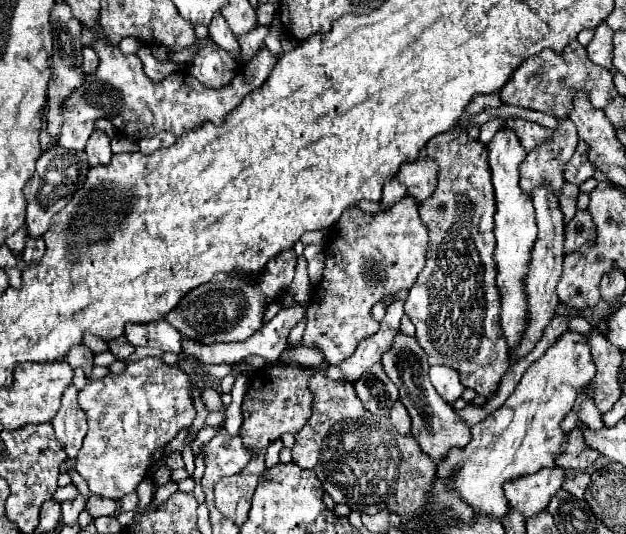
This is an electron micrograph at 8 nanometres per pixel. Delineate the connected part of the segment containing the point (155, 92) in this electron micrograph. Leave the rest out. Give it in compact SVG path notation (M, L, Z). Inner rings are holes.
M96 31L92 48L100 56L98 69L92 75L86 75L82 89L74 89L74 93L66 97L66 117L64 117L58 137L50 137L46 109L42 111L40 145L44 151L50 147L66 147L74 151L84 149L94 129L96 119L112 119L116 129L120 129L123 134L134 139L152 137L160 131L172 131L174 135L180 135L186 131L184 129L186 125L194 125L202 121L214 121L216 125L224 123L226 115L242 101L242 97L258 89L268 79L272 67L276 65L274 57L264 47L242 67L242 73L238 73L226 87L210 89L210 87L204 87L188 71L178 71L166 77L162 83L152 83L144 75L142 61L138 59L138 55L124 55L118 47L110 47L102 31ZM198 95L200 95L200 101L194 99ZM210 97L214 97L212 103L210 103ZM208 107L214 107L214 109L208 109Z

